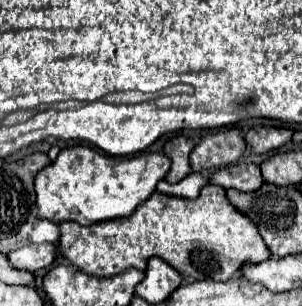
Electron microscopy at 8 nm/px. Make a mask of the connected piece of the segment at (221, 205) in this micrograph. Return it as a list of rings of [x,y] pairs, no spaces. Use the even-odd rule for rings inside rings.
[[[207,185],[197,199],[167,197],[155,191],[127,219],[109,219],[89,227],[65,221],[59,227],[61,255],[77,269],[95,277],[113,277],[129,267],[145,271],[147,259],[161,257],[187,279],[227,281],[237,275],[245,263],[255,265],[271,257],[257,227],[229,203],[225,189],[217,185]]]

